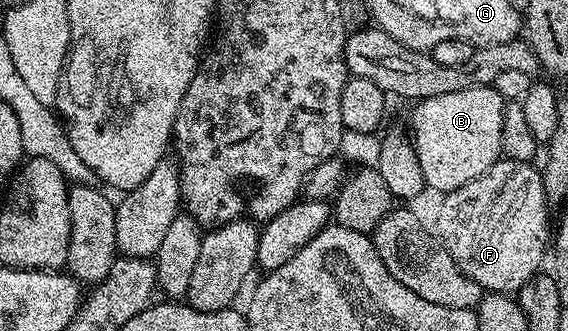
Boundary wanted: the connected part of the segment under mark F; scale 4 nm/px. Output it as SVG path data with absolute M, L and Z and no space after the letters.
M499 157L490 168L484 173L480 173L480 177L476 177L472 181L468 181L468 185L460 185L460 189L455 191L447 191L441 196L442 204L438 207L438 228L436 234L442 243L448 249L448 253L456 261L458 268L468 277L472 277L472 281L476 281L482 286L483 292L486 293L516 293L533 275L539 274L542 258L547 258L548 244L552 239L552 215L550 219L551 208L546 202L546 194L544 193L544 185L542 184L542 172L533 162L521 163L520 161L512 161L505 157Z

